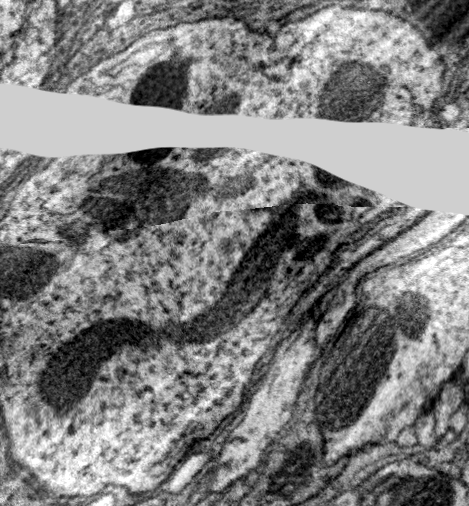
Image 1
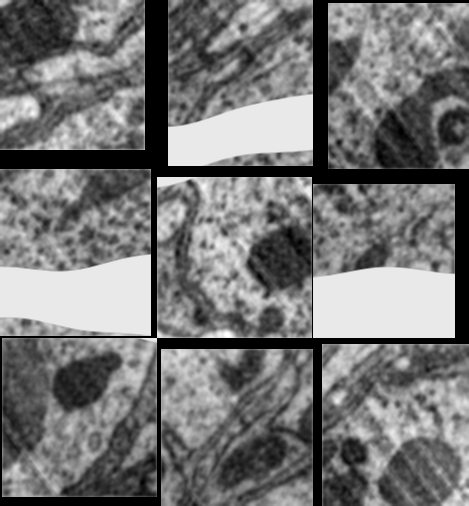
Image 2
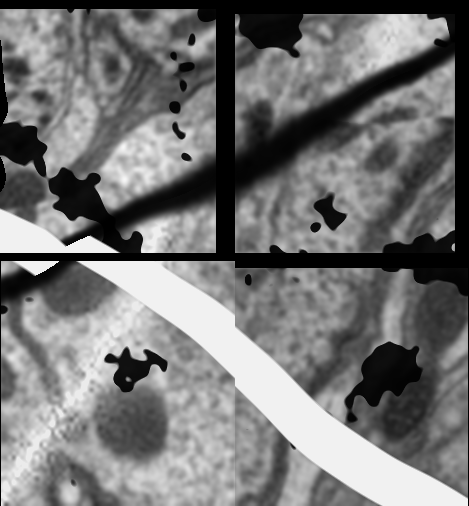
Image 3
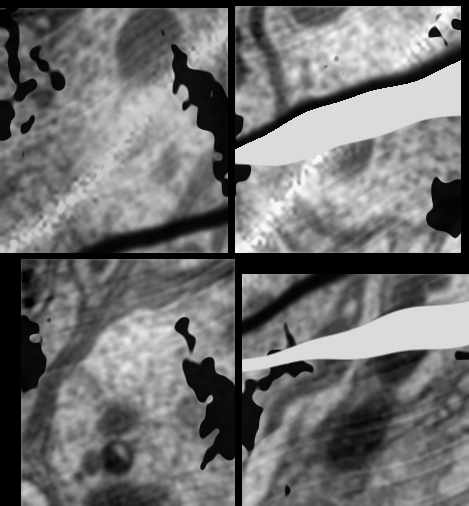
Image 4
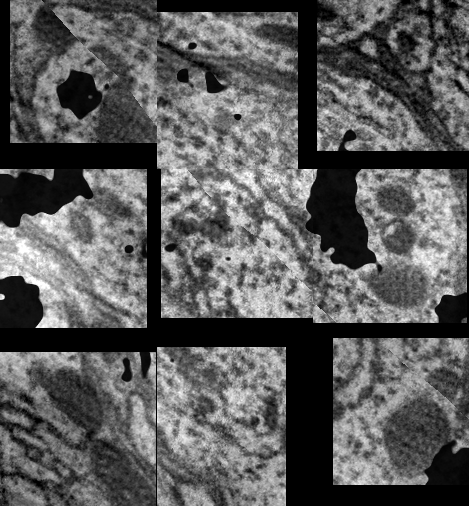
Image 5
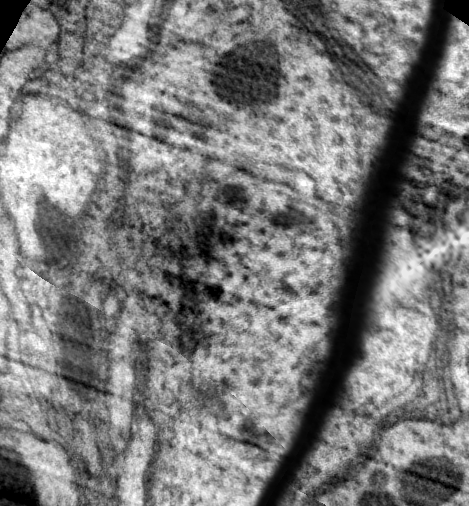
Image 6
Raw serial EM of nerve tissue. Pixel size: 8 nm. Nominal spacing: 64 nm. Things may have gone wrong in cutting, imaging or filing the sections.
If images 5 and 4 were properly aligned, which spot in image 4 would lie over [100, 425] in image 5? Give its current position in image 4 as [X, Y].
[384, 374]

